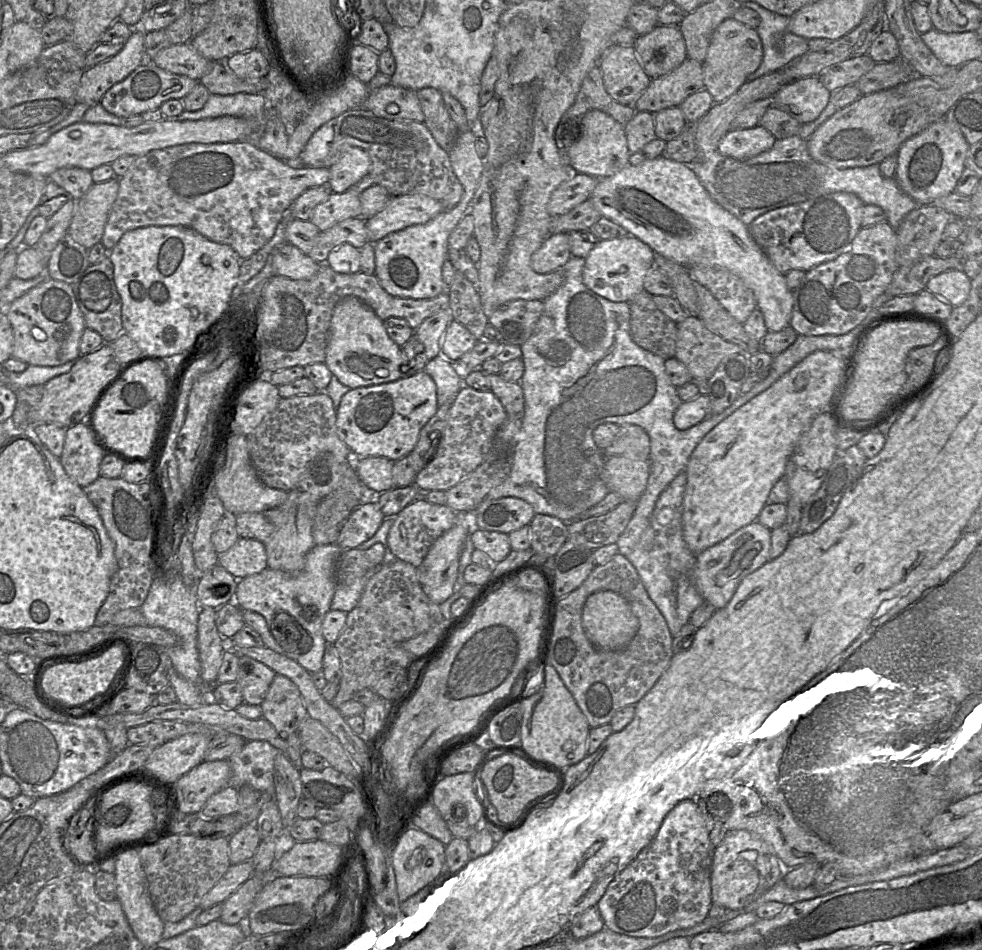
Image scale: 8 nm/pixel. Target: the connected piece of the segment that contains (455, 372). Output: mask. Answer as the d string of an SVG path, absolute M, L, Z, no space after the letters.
M442 351L438 356L428 361L424 371L433 378L436 384L438 406L449 400L454 400L464 386L464 372Z

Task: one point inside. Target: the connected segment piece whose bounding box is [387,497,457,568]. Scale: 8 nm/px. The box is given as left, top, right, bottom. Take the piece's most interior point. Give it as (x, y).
(415, 528)

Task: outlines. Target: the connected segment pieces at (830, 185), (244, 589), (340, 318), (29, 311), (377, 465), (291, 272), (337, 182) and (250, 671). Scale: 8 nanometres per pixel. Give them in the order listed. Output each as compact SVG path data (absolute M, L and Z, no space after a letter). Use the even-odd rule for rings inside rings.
M829 104L819 118L801 124L798 135L776 139L771 149L754 157L736 159L715 151L708 160L693 161L688 166L712 199L747 226L770 210L802 203L833 192L848 192L858 196L864 205L881 207L886 213L887 222L896 230L905 216L919 205L901 189L895 176L884 177L879 164L838 169L819 163L810 155L807 140L836 112L837 107Z
M336 543L317 545L306 555L304 567L295 573L267 567L257 574L253 574L244 579L237 579L234 602L241 610L250 610L261 614L266 620L272 636L278 640L285 650L285 656L295 661L310 673L322 671L323 656L327 647L322 632L321 625L326 613L330 610L330 604L337 587L336 563L342 550ZM280 612L288 613L295 622L285 622L282 629L278 623L275 625L275 618ZM300 625L306 630L312 639L312 645L307 652L301 654L299 648L288 640L283 634L290 635L285 630L298 632Z
M355 296L342 298L333 309L325 364L350 389L379 385L413 375L402 347L388 336L383 321Z
M47 279L15 299L5 313L13 328L11 357L30 366L60 366L77 360L80 340L86 328L72 286Z
M378 456L358 457L354 461L354 469L359 479L378 493L395 488L393 465L394 461Z
M283 243L272 250L275 275L293 280L308 279L319 269L319 264L290 243Z
M359 147L343 150L337 162L329 167L328 184L335 193L344 193L369 173L370 159Z
M239 656L236 682L242 688L243 702L260 705L275 675L265 664L248 656Z

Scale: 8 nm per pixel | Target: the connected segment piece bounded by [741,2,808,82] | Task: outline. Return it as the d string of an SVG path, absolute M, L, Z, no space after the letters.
M755 2L741 3L741 7L758 13L760 24L756 31L763 46L761 64L747 77L746 82L779 71L790 61L808 51L807 39L788 31L789 17L767 10Z

